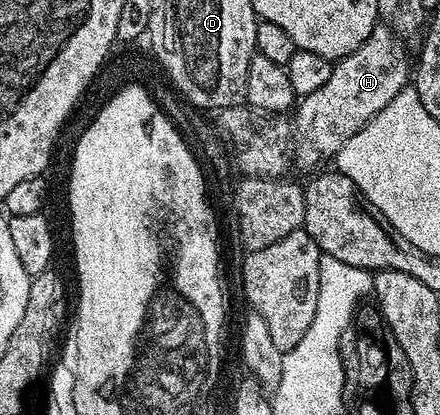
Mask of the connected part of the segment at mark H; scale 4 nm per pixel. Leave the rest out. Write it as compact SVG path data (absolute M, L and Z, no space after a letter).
M378 24L358 50L334 65L323 88L315 88L315 92L300 99L295 110L297 119L294 117L291 122L291 158L295 166L313 172L324 158L336 159L343 144L347 144L347 140L362 130L383 107L391 104L400 90L410 85L411 60L409 64L405 49L406 43L388 26Z

